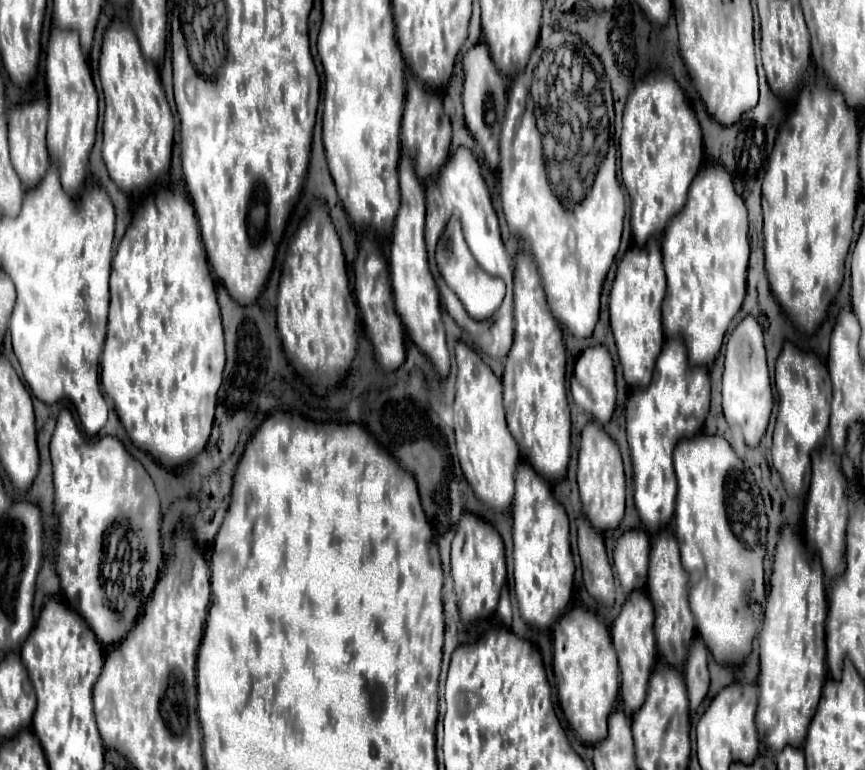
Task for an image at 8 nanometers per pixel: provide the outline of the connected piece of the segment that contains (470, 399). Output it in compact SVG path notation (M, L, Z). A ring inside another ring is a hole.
M462 342L456 344L456 400L454 400L454 430L456 448L462 472L472 486L476 498L496 514L510 510L514 500L514 470L520 462L518 444L514 442L502 406L502 384L494 372Z

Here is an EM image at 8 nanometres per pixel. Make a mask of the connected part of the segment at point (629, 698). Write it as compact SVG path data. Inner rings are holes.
M634 592L624 602L618 618L612 624L612 642L614 642L614 650L618 654L618 666L620 666L622 704L628 714L634 714L634 712L638 712L638 706L642 706L642 702L646 698L648 678L656 664L654 608L650 606L650 598L644 592Z

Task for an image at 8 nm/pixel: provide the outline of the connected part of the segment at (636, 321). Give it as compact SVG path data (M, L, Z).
M650 238L644 248L632 248L618 264L618 272L610 292L610 322L618 348L618 358L622 364L626 384L636 388L646 388L650 384L654 362L664 344L660 306L666 294L666 276L662 270L662 252L658 240Z

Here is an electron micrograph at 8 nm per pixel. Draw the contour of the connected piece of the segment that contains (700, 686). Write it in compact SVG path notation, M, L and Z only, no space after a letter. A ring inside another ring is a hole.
M700 638L694 640L694 646L690 650L688 656L688 664L686 664L686 688L688 688L688 698L690 698L690 710L696 712L700 708L700 704L704 702L708 688L710 688L710 678L708 678L708 666L706 666L706 646Z

